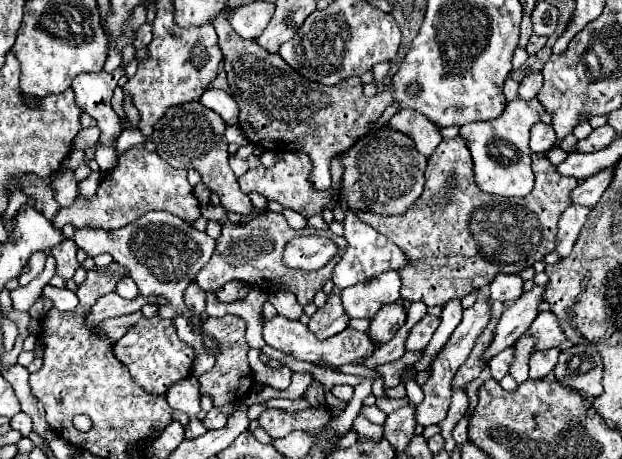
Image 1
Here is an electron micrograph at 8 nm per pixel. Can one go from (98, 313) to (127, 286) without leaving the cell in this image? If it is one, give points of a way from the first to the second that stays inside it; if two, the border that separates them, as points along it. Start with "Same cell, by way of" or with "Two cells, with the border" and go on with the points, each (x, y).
Two cells, with the border (115, 291), (117, 294), (119, 294), (119, 296), (121, 296), (121, 298), (125, 298), (125, 300), (134, 300), (134, 298), (137, 298), (140, 295)

